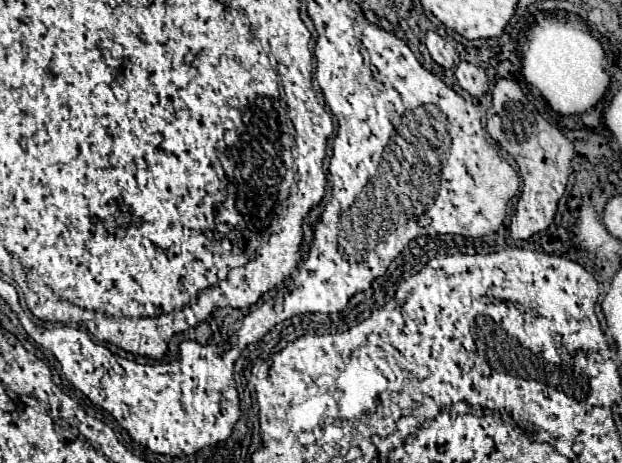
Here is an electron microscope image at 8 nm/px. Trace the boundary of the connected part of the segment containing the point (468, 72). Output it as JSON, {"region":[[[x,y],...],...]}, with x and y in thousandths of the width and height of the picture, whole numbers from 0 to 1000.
{"region":[[[740,134],[730,151],[736,186],[743,194],[749,194],[756,207],[772,212],[775,203],[785,199],[785,173],[781,173],[781,156],[775,147],[765,147],[752,134]]]}

